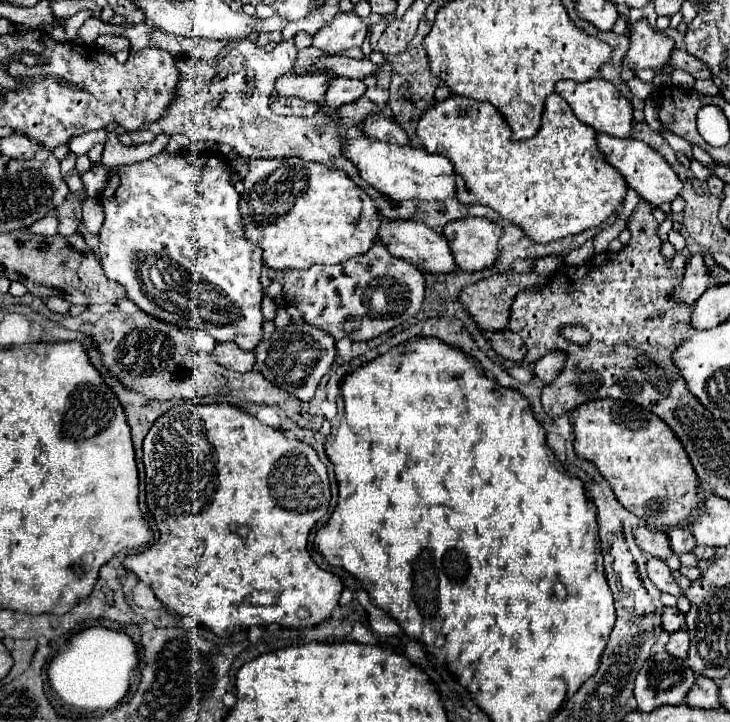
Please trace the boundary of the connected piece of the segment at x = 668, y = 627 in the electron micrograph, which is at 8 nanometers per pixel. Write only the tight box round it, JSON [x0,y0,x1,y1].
[662,608,684,632]

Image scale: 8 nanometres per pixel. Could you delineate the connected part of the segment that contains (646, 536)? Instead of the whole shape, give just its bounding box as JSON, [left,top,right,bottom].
[632,526,672,560]

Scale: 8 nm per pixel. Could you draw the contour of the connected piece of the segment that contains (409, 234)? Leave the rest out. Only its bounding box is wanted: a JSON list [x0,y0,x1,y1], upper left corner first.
[378,220,456,274]

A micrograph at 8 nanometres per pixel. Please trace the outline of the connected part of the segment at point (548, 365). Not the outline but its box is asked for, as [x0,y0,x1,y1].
[534,352,566,384]

